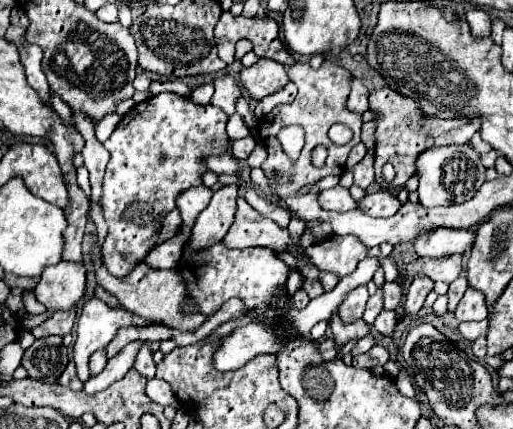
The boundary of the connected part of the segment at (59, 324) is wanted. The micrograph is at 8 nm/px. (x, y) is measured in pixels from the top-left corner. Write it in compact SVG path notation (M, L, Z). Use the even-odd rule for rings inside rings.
M75 309L71 311L57 311L53 313L47 321L43 321L37 329L33 329L35 337L45 337L45 335L67 335L73 329L73 321L75 321Z

